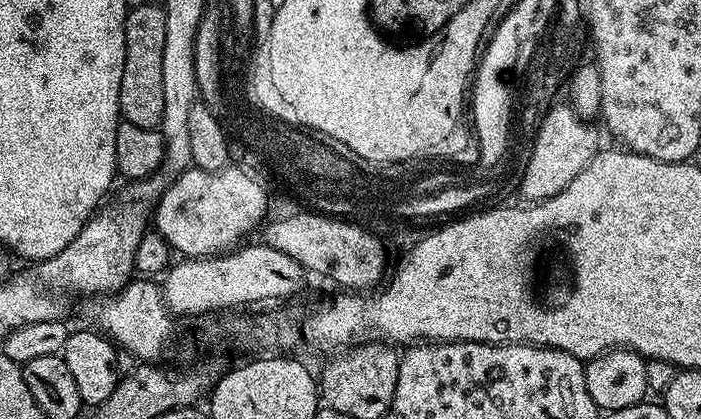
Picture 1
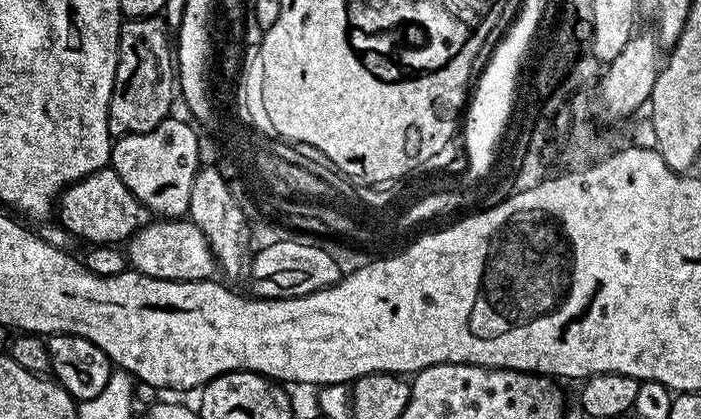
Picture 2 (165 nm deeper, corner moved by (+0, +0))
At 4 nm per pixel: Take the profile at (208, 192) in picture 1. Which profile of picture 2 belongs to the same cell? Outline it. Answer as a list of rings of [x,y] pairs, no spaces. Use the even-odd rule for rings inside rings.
[[[103,168],[61,192],[57,201],[56,216],[61,227],[68,229],[73,237],[89,240],[88,244],[123,245],[140,228],[150,222],[148,208],[136,200],[136,195],[118,178],[111,168]],[[59,216],[59,217],[58,217]]]

